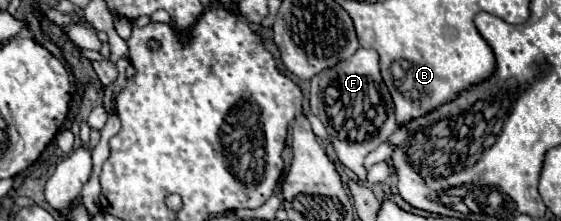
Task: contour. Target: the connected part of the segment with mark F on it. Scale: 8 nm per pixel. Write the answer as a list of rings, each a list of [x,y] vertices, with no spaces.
[[[360,47],[350,59],[340,61],[334,69],[326,69],[318,79],[310,81],[310,109],[324,123],[338,159],[352,169],[360,181],[366,181],[366,155],[384,143],[398,127],[392,97],[380,75],[378,53]]]

